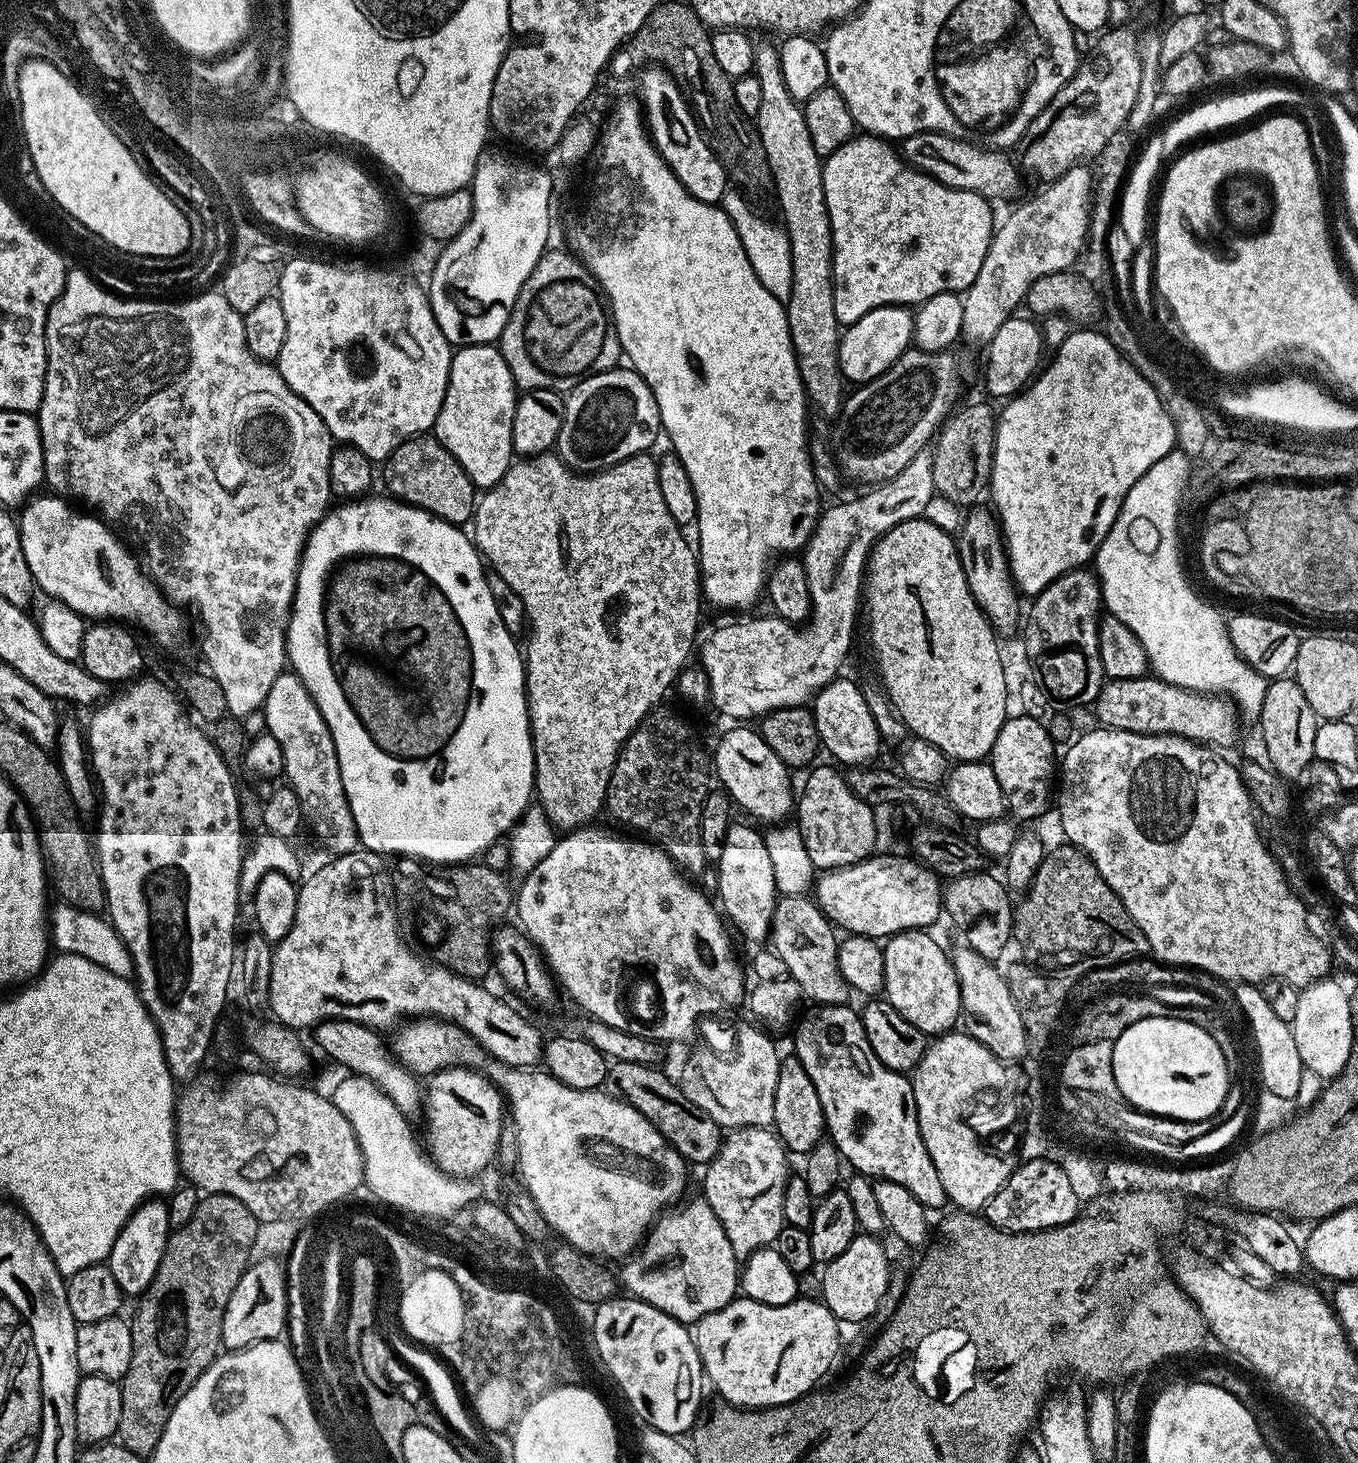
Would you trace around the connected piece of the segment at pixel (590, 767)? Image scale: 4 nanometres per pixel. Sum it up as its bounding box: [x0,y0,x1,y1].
[470,451,702,830]

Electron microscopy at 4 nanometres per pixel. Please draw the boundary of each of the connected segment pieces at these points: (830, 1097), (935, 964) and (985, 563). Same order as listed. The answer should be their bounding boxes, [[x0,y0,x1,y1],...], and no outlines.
[[794,1003,948,1209],[883,930,961,1038],[958,506,1022,637]]

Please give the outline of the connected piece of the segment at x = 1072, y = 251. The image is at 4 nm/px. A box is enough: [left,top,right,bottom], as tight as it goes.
[964,164,1095,342]

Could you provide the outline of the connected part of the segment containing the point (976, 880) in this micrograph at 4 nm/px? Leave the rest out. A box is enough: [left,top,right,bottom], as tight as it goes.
[942,870,1014,961]

